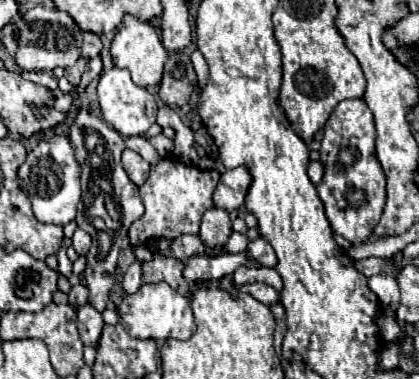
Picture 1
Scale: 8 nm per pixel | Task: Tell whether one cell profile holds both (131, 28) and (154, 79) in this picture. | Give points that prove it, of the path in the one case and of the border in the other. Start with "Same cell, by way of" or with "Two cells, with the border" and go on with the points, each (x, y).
Same cell, by way of (140, 55)

